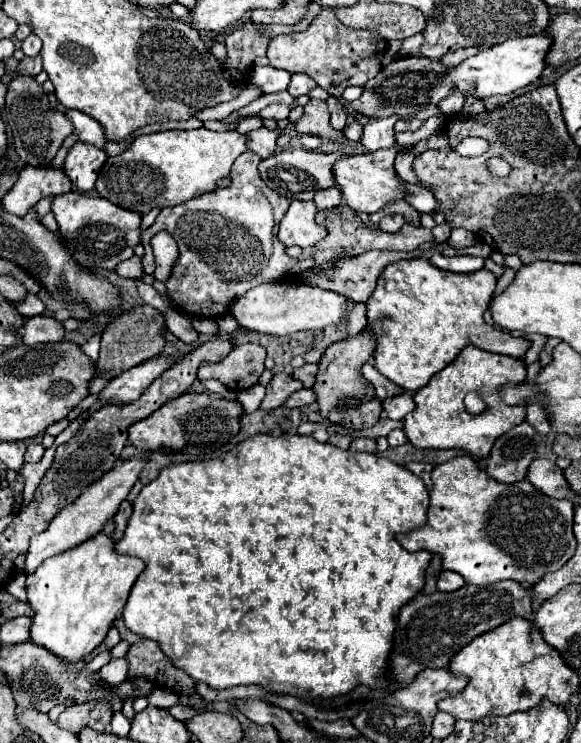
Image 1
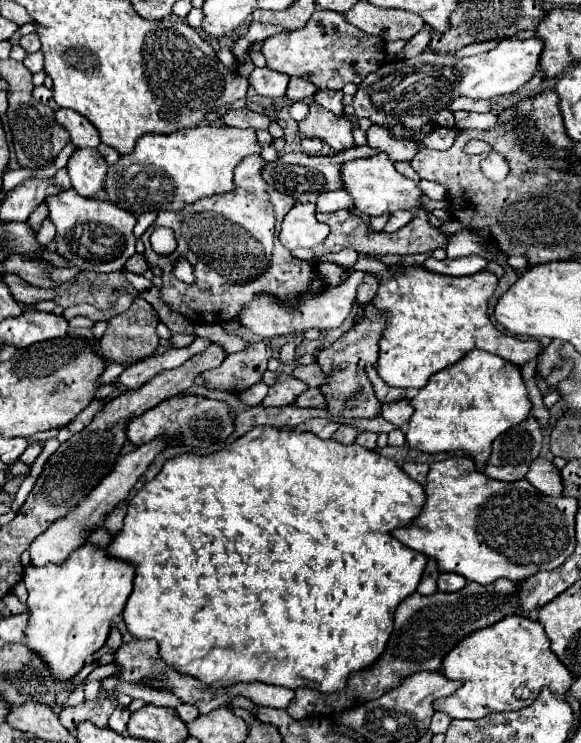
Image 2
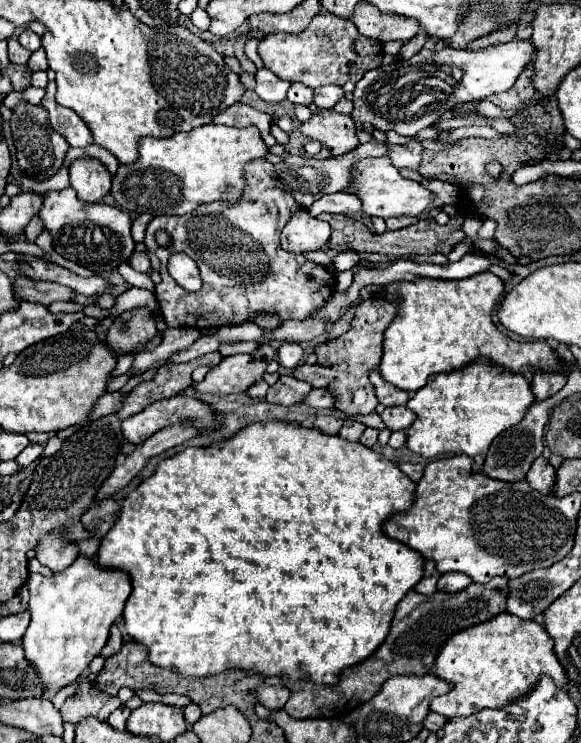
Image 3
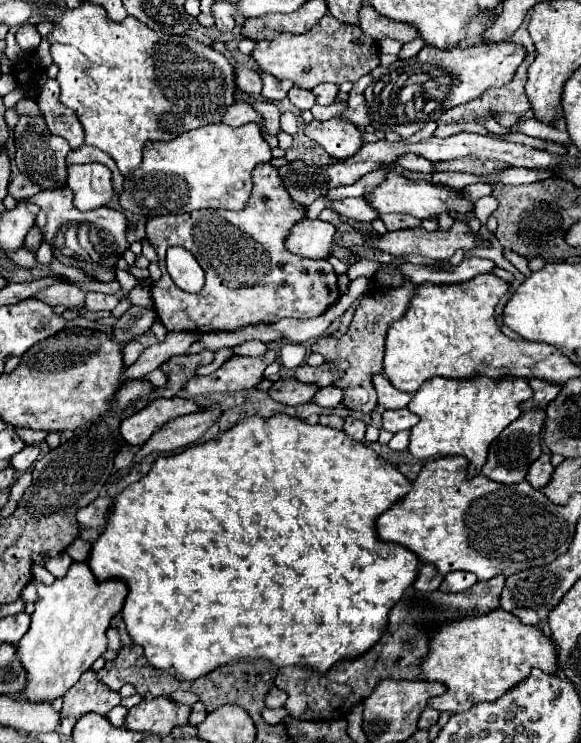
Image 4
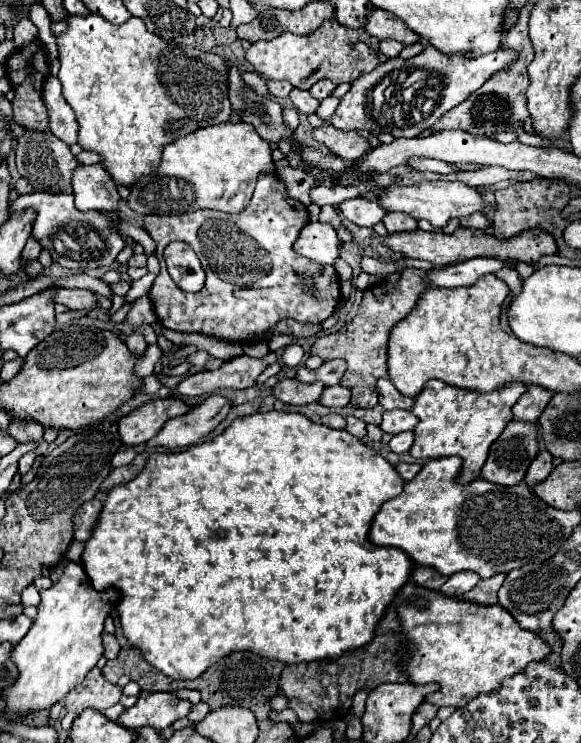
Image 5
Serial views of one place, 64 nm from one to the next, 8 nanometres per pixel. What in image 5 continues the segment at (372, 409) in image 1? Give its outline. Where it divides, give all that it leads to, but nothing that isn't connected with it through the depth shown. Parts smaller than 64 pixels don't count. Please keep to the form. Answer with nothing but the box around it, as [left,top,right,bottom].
[310,268,428,408]

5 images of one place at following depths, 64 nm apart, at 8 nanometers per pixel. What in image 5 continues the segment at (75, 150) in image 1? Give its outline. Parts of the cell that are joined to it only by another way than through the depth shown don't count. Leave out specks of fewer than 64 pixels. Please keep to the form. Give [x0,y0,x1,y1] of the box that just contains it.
[72,164,120,214]

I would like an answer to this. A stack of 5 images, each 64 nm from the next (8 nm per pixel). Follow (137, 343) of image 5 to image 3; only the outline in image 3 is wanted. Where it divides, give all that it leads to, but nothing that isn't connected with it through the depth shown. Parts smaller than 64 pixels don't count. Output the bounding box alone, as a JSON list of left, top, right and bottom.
[112,354,134,378]

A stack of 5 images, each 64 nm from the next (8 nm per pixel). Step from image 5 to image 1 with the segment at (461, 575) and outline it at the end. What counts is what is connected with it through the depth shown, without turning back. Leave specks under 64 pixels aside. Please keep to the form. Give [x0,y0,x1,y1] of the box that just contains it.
[438,570,464,592]

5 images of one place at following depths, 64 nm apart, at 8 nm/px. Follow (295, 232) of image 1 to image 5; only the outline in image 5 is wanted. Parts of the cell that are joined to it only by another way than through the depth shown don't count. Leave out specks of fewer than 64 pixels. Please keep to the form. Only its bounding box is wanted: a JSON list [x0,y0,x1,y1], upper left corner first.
[294,222,340,264]

